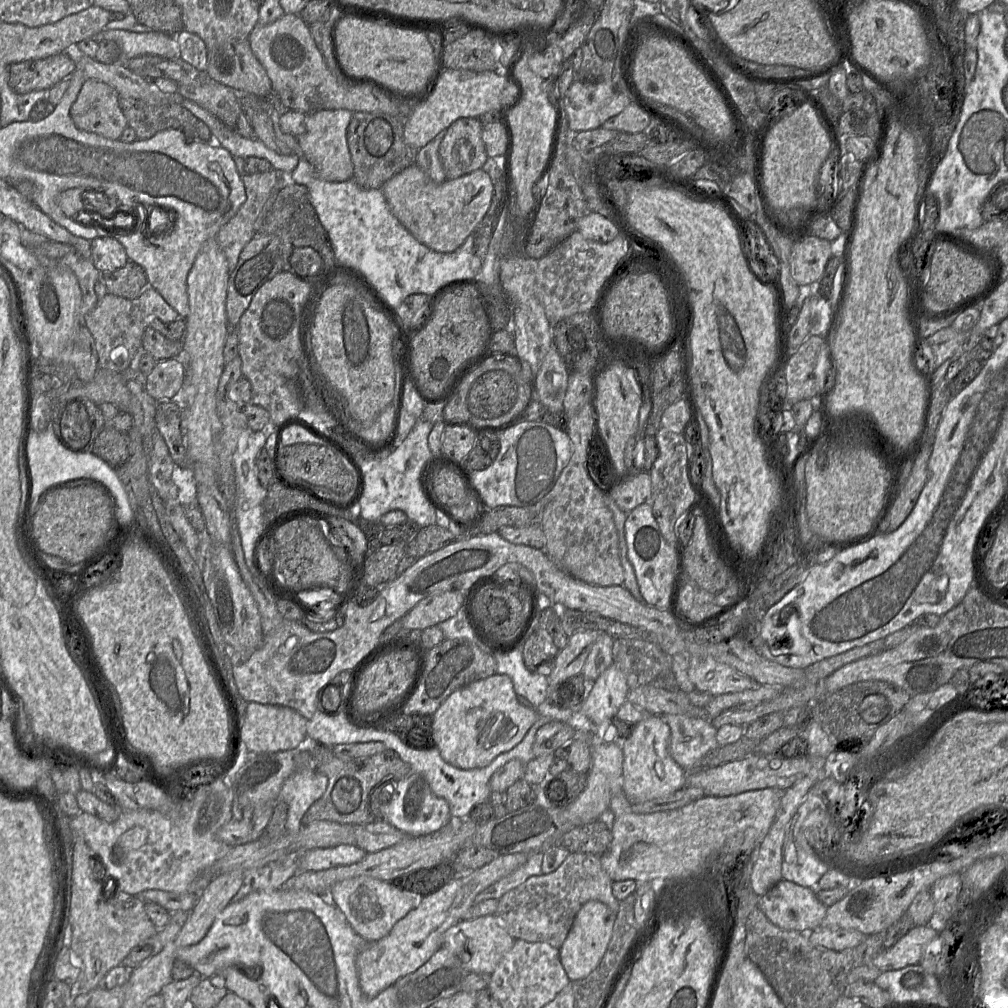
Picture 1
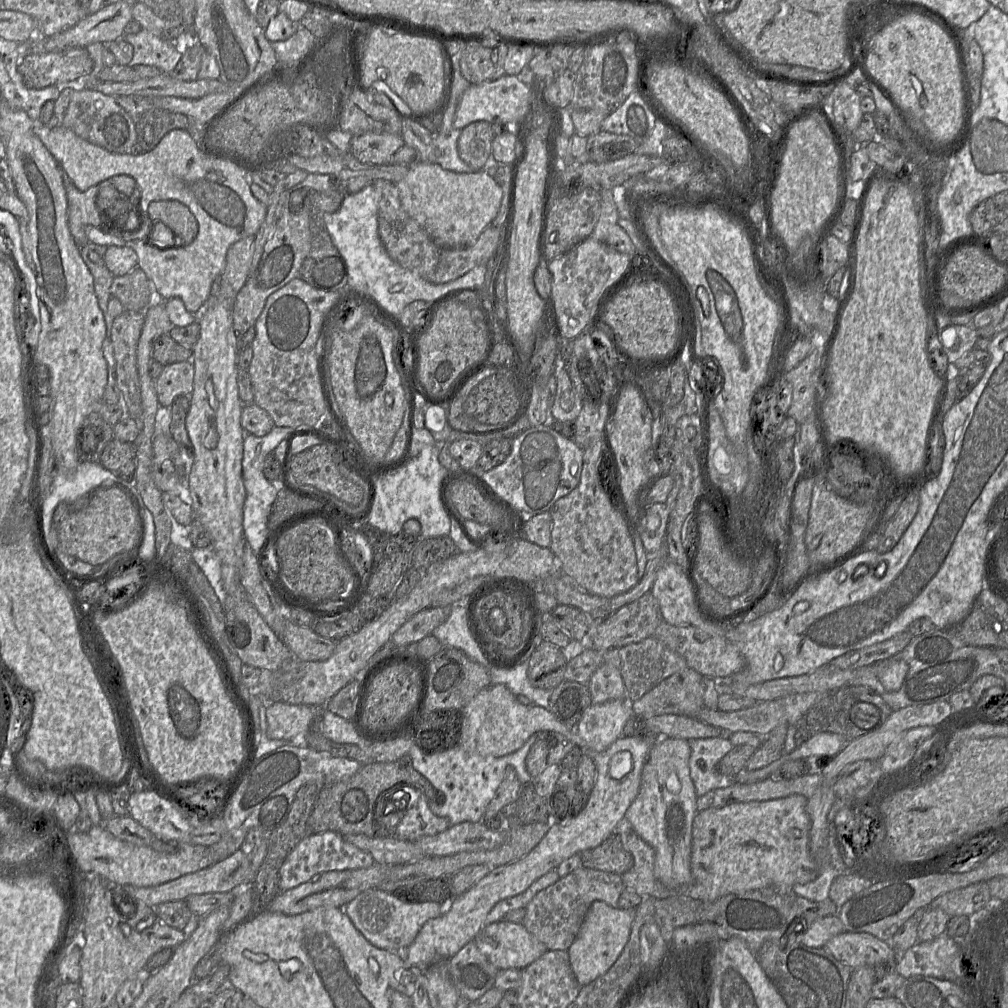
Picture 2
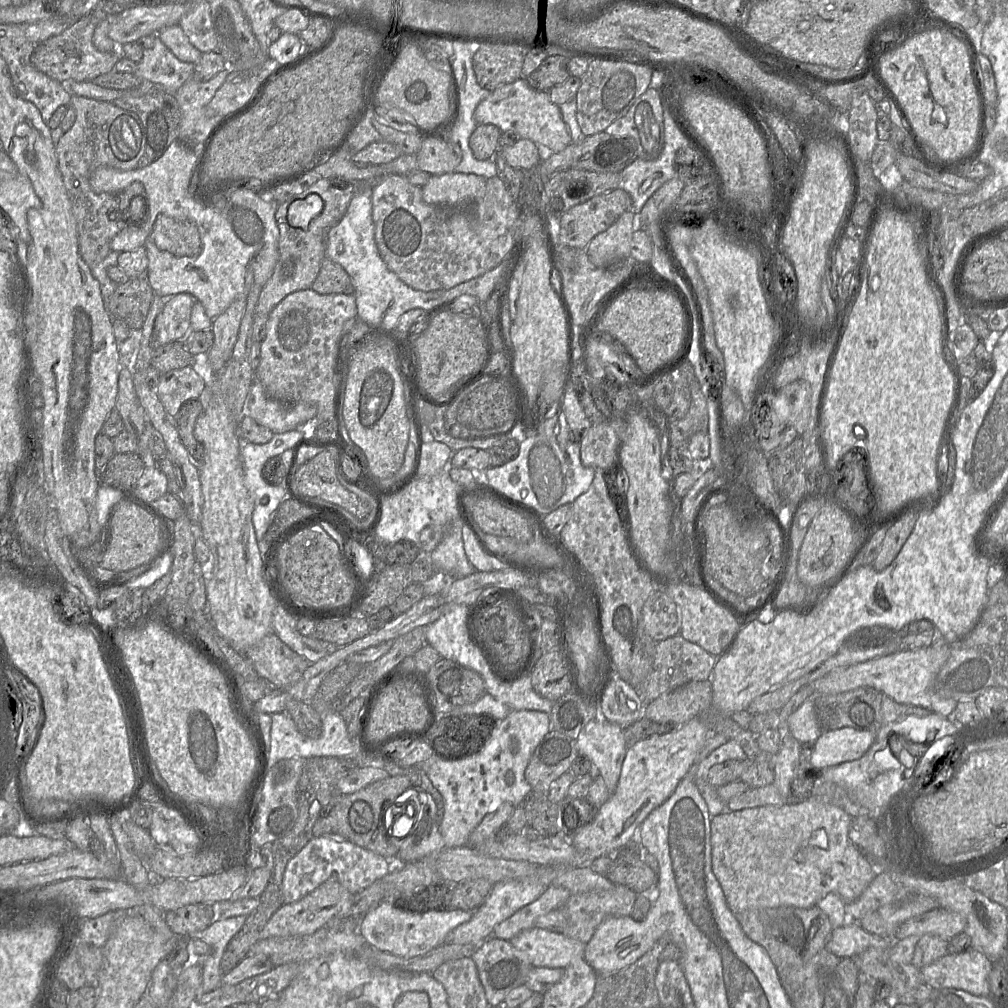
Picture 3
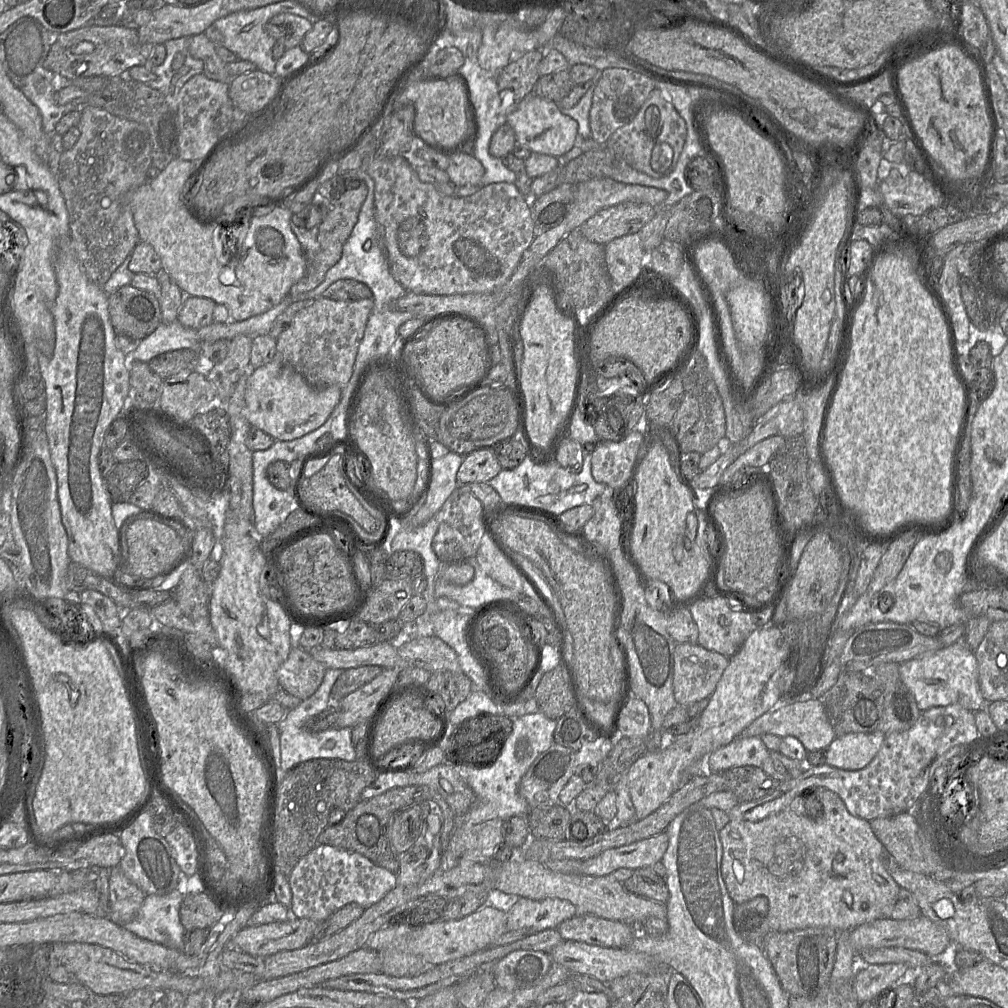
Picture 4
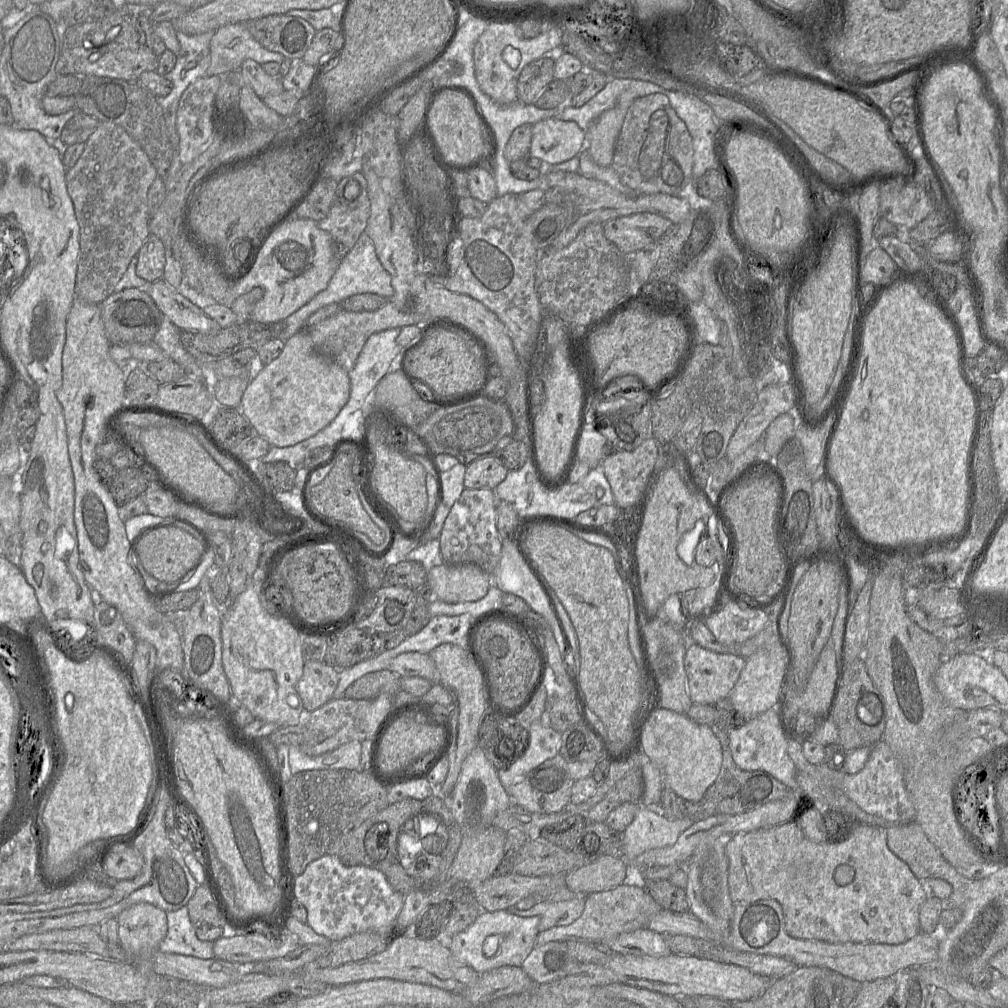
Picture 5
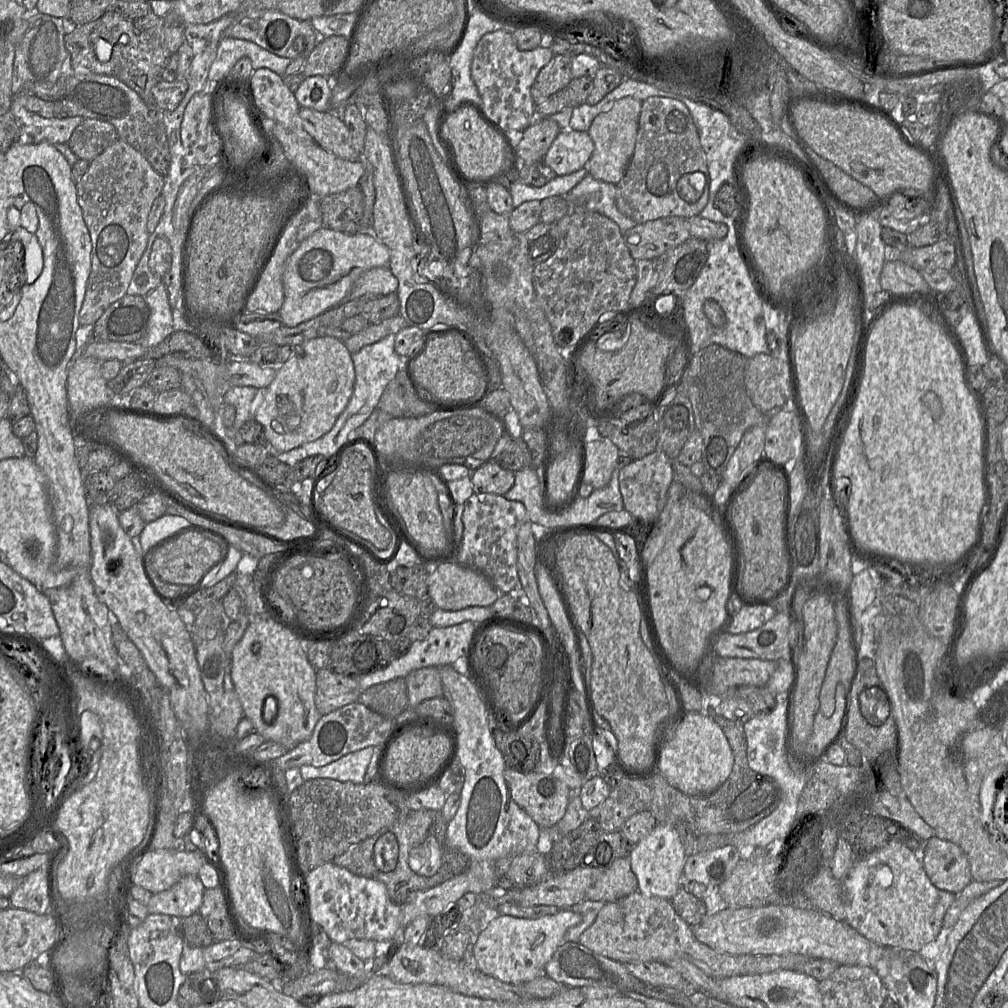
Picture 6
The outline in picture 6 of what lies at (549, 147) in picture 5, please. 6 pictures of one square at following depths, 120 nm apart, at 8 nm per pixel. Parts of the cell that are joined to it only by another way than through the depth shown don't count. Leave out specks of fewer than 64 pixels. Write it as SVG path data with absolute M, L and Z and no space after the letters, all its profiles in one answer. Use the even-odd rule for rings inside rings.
M562 129L543 158L557 176L578 171L589 161L594 143L587 132Z

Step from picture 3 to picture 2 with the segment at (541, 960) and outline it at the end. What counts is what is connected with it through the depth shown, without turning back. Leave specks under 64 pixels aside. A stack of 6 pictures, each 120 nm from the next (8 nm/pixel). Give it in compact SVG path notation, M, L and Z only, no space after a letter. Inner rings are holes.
M506 920L484 924L475 941L499 970L523 969L548 950L524 925Z

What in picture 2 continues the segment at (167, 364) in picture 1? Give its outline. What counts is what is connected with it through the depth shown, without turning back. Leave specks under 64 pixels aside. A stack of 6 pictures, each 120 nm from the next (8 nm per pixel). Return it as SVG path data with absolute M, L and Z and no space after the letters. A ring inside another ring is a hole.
M190 361L173 363L163 367L155 380L160 406L170 408L176 398L191 395L193 391L194 366Z

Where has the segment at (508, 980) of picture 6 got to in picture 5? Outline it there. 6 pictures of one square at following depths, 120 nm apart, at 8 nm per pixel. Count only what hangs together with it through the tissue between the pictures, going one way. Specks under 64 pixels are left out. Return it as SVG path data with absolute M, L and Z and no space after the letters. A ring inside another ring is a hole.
M508 910L484 911L466 930L445 941L445 945L457 960L482 974L502 966L520 967L536 946L539 932L540 916L521 917Z

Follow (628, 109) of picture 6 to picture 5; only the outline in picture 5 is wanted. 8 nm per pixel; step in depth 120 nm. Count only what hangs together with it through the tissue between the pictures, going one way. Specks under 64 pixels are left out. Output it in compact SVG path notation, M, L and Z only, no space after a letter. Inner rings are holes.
M612 108L604 111L589 126L587 150L599 166L611 166L617 138L628 109Z

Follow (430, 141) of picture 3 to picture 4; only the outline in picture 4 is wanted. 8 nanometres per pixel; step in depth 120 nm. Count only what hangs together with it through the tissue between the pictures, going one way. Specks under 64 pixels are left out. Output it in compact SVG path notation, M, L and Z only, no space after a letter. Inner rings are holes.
M460 153L449 157L449 165L445 170L450 181L456 186L481 186L485 173L482 164L472 155Z

